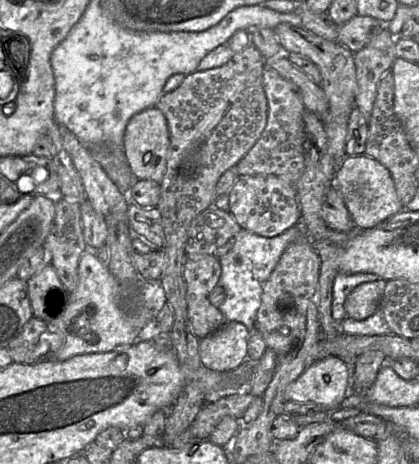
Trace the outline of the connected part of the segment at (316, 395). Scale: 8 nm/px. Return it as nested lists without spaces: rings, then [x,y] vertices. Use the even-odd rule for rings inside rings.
[[[329,356],[312,362],[286,387],[284,396],[286,401],[337,409],[349,392],[349,366],[341,358]]]

